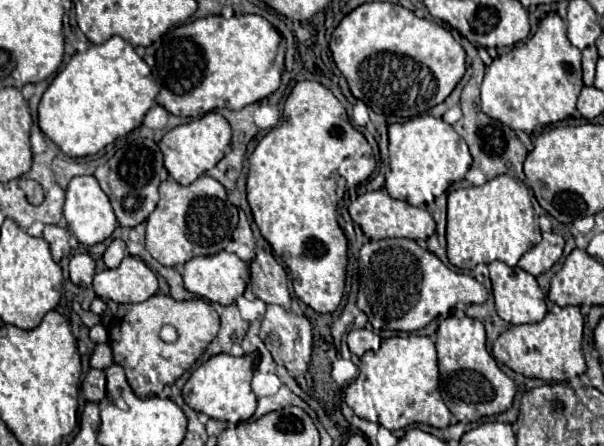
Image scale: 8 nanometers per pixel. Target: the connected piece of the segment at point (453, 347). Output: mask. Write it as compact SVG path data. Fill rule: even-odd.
M448 317L440 321L436 331L440 393L450 413L462 423L474 423L484 417L504 413L516 395L514 381L498 367L486 351L484 323L472 317Z

